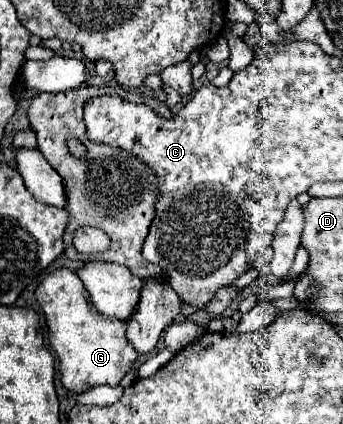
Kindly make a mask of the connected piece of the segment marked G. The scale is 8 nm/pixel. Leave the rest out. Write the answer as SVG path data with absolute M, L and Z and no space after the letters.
M70 269L52 271L36 289L36 301L46 313L50 347L60 361L62 385L76 395L98 385L118 385L138 359L138 351L132 349L126 339L126 323L122 319L104 317L86 293L78 275Z

